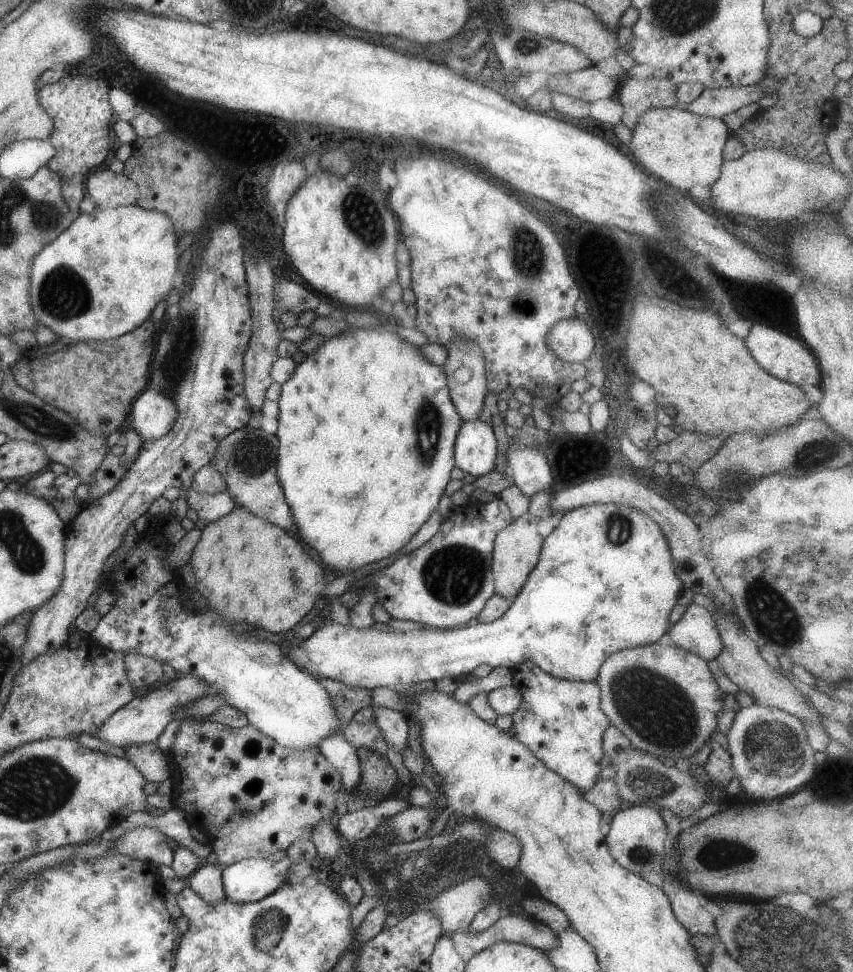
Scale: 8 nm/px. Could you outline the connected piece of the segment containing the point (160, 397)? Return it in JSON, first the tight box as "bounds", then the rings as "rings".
{"bounds":[131,388,178,445],"rings":[[[146,388],[131,405],[131,427],[148,445],[156,438],[162,438],[172,430],[178,418],[178,406],[168,394]]]}

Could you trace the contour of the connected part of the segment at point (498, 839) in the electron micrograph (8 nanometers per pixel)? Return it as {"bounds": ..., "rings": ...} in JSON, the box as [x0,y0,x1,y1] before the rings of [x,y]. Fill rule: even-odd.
{"bounds":[485,829,522,868],"rings":[[[502,829],[490,830],[485,841],[485,848],[490,858],[504,868],[514,868],[518,866],[522,846],[520,840],[513,834]]]}

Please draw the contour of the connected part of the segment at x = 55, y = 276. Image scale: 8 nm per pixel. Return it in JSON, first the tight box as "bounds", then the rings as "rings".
{"bounds":[31,204,182,341],"rings":[[[134,204],[134,206],[122,205],[113,209],[97,206],[90,214],[76,215],[74,222],[54,242],[50,242],[48,246],[44,246],[36,254],[36,270],[31,270],[31,302],[35,308],[38,323],[48,326],[59,337],[68,337],[74,341],[113,339],[136,330],[136,327],[140,326],[152,314],[158,303],[166,300],[170,292],[176,289],[174,277],[176,274],[182,272],[179,268],[182,254],[178,254],[178,241],[174,224],[168,215],[154,209],[145,210],[138,204]]]}

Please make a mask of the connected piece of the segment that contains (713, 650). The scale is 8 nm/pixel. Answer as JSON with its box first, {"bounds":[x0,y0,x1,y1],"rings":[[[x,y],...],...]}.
{"bounds":[668,603,722,661],"rings":[[[692,603],[676,624],[669,627],[668,636],[674,646],[709,661],[722,652],[722,638],[712,614]]]}

